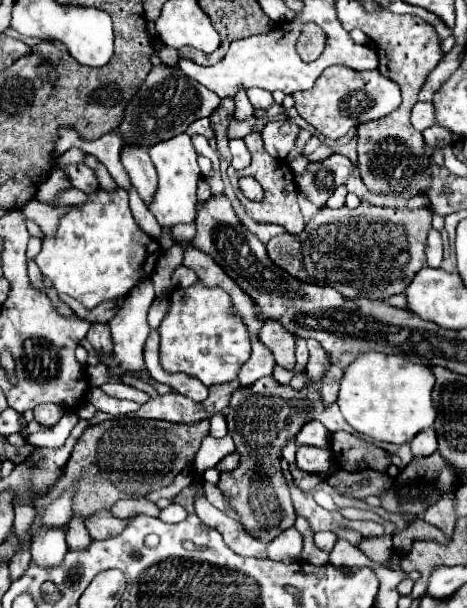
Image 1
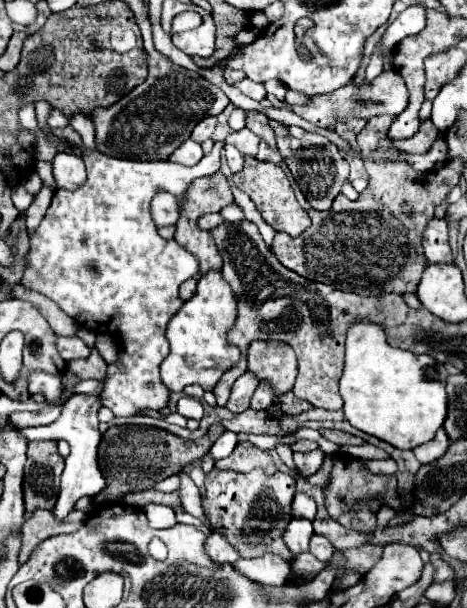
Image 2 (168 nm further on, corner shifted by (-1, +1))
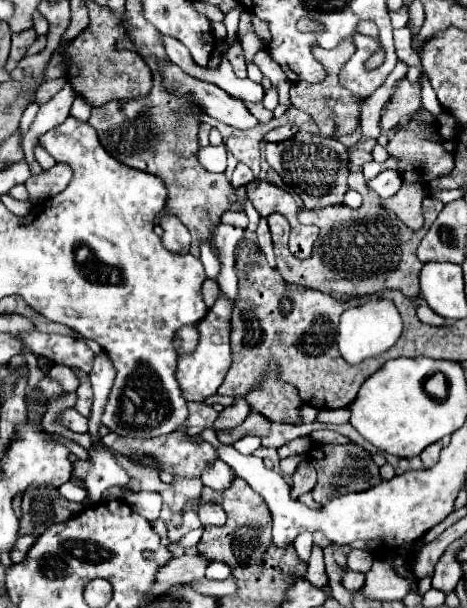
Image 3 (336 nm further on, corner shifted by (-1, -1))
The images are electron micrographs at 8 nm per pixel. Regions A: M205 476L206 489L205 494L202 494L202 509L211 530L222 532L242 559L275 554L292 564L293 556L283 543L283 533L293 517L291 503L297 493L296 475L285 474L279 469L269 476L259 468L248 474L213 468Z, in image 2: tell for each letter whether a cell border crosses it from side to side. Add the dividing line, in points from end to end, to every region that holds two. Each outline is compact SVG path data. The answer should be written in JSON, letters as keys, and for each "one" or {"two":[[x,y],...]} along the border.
{"A":"one"}

